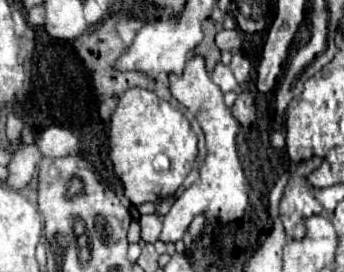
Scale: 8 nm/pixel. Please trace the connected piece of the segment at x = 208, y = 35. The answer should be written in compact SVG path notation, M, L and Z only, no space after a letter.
M206 19L206 21L202 23L202 31L204 31L204 39L202 39L202 43L194 49L194 55L202 55L202 57L204 57L206 69L208 69L208 73L210 73L210 71L214 69L214 65L220 61L220 49L218 49L216 43L214 43L216 29L214 29L214 25L212 25L210 19Z

